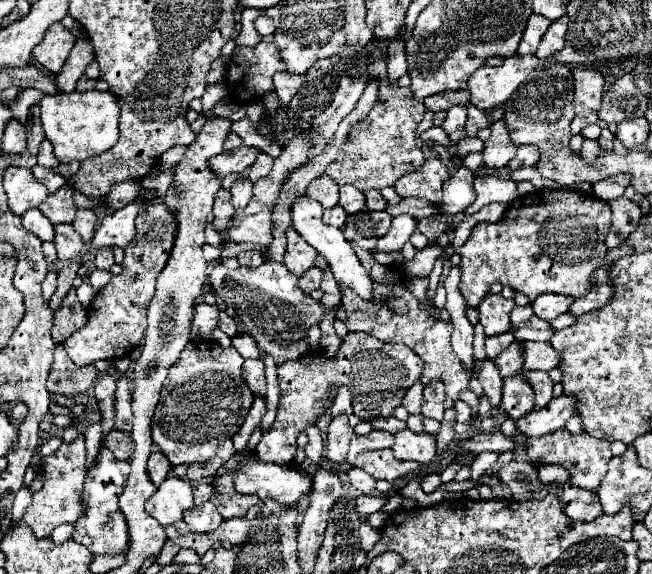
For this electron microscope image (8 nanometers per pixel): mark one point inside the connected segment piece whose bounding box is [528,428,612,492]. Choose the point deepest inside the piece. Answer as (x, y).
(586, 457)

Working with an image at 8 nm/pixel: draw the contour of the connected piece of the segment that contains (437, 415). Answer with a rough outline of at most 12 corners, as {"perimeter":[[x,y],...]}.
{"perimeter":[[432,380],[424,386],[422,414],[442,420],[444,384]]}

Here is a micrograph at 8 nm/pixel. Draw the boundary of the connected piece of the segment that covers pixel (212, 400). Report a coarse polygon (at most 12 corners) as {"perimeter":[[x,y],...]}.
{"perimeter":[[186,344],[152,418],[174,466],[210,460],[254,400],[244,358]]}

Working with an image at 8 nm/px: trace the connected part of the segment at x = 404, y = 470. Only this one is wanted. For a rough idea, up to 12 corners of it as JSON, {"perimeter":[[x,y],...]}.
{"perimeter":[[392,450],[362,452],[356,466],[376,480],[396,482],[422,464],[394,458]]}

